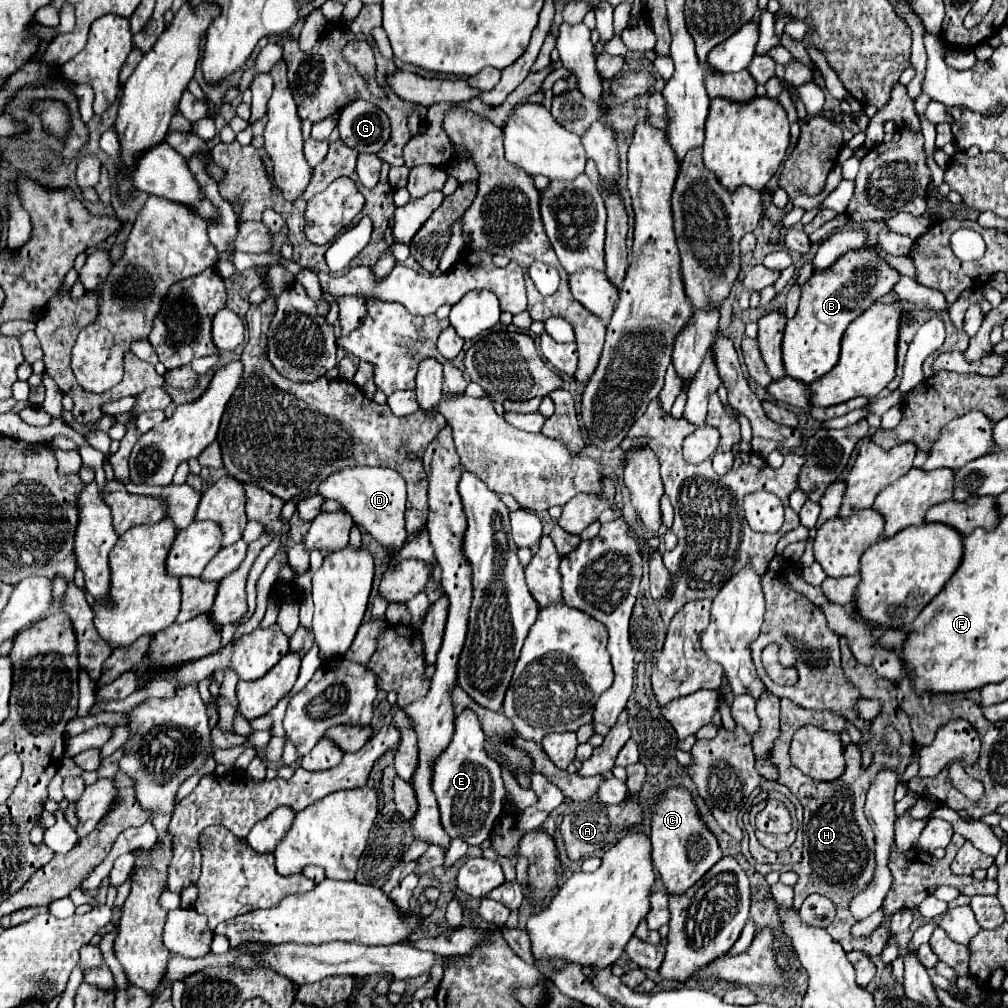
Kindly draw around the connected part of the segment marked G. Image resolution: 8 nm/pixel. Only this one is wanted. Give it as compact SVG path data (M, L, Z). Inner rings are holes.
M356 100L344 106L338 130L340 140L356 152L378 152L390 138L390 120L374 104Z

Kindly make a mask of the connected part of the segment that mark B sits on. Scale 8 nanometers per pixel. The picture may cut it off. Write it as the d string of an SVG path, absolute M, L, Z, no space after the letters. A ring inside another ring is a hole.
M876 246L848 250L830 268L814 270L814 274L802 286L796 316L786 324L782 342L786 374L806 384L812 384L814 380L828 374L840 358L840 340L850 322L866 312L882 296L890 294L898 280L900 272L878 254Z

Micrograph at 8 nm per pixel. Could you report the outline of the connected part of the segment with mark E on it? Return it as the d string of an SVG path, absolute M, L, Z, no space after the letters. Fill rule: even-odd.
M470 708L460 712L454 720L454 736L436 760L432 782L444 830L450 838L462 838L470 846L480 846L490 836L490 828L494 828L494 820L506 804L500 764L488 756L484 742L486 736L478 724L478 714L470 712Z

